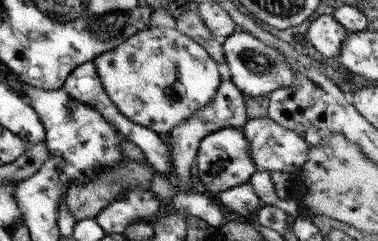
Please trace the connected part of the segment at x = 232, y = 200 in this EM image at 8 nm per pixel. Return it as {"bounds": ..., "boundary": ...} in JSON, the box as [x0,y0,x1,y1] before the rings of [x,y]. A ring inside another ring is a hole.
{"bounds":[218,182,260,220],"boundary":[[[249,182],[219,193],[218,199],[223,208],[241,216],[242,220],[251,219],[251,214],[255,214],[260,203],[259,196],[255,194],[253,185]]]}

